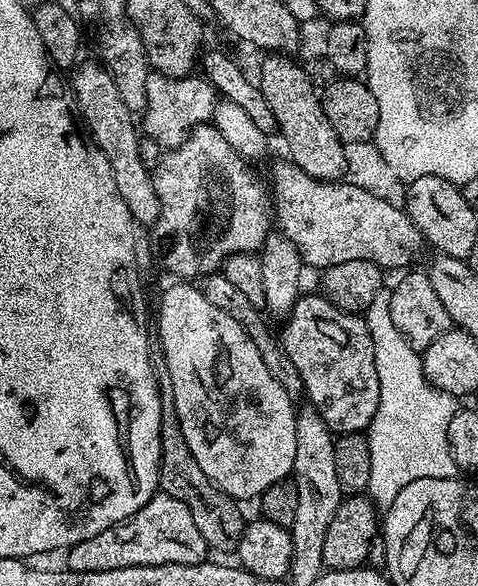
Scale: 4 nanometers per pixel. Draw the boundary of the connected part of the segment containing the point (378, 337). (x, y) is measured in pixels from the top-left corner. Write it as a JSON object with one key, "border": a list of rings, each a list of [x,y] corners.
{"border":[[[385,286],[374,296],[374,300],[364,311],[364,319],[370,331],[370,340],[373,341],[374,345],[375,368],[379,384],[378,411],[376,411],[374,420],[366,431],[368,447],[370,448],[370,484],[366,492],[372,499],[373,505],[382,512],[388,510],[402,488],[413,483],[414,480],[455,478],[458,474],[458,467],[448,443],[450,420],[456,415],[458,400],[454,395],[434,388],[426,380],[421,364],[421,353],[409,344],[409,341],[402,336],[402,332],[395,327],[394,320],[391,319],[391,295],[391,289]]]}

